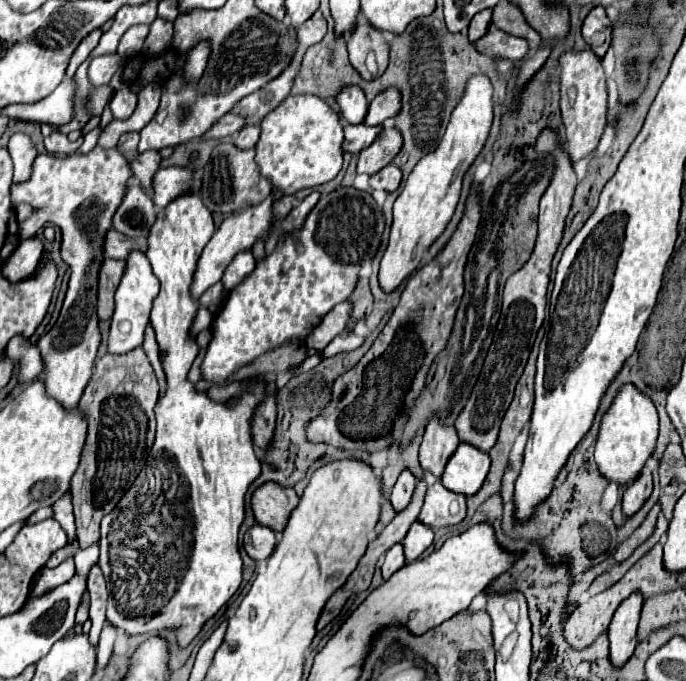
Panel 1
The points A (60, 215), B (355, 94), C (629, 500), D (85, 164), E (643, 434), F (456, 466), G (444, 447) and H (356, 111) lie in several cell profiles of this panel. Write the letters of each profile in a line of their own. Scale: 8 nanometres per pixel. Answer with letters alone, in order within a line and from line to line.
A D
B H
C
E
F
G

